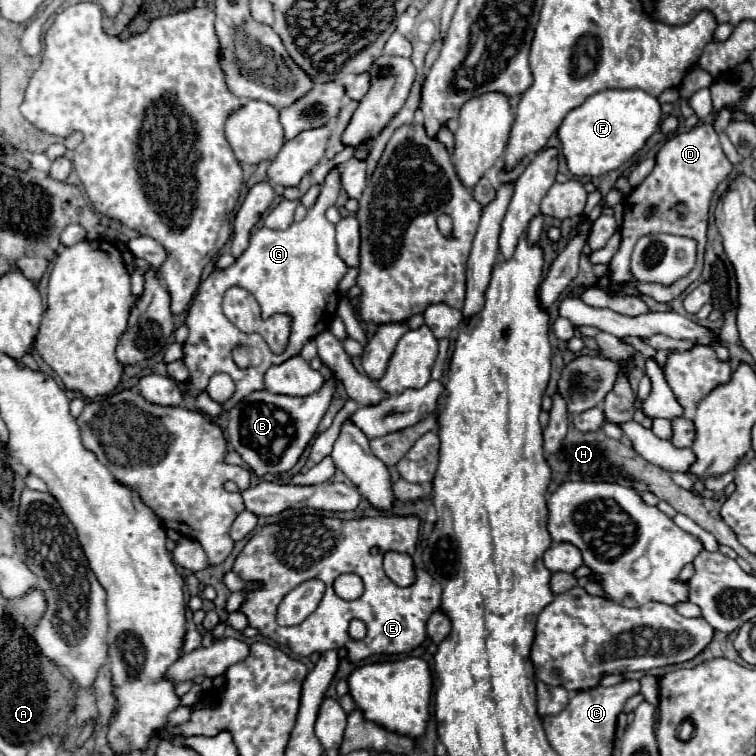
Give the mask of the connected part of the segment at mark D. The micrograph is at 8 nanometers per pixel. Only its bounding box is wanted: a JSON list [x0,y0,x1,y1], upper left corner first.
[611,124,733,304]

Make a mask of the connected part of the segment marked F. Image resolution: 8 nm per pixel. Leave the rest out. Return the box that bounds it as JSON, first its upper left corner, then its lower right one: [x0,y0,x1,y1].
[561,90,663,176]

